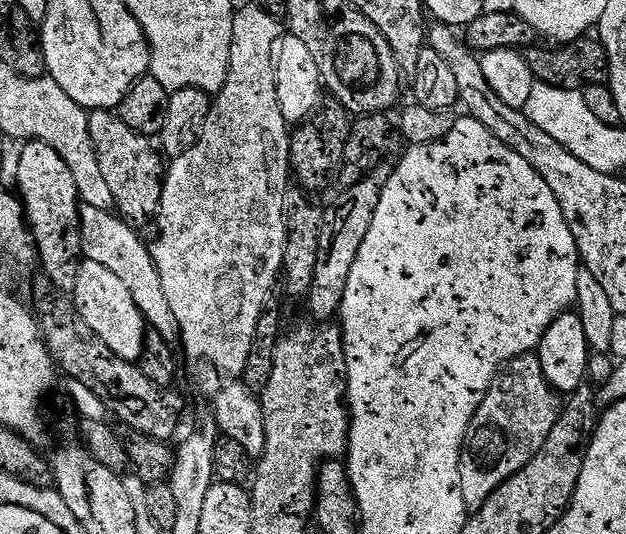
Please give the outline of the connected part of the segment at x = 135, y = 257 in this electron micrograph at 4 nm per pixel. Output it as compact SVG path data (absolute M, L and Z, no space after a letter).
M80 206L80 234L84 244L83 256L94 263L102 263L106 271L118 275L122 283L130 291L134 303L138 303L138 311L142 311L145 322L154 331L162 334L162 339L172 343L177 340L178 330L176 320L170 311L170 303L166 300L166 291L162 291L162 279L158 279L158 267L154 267L152 250L139 237L133 226L127 225L115 212Z

